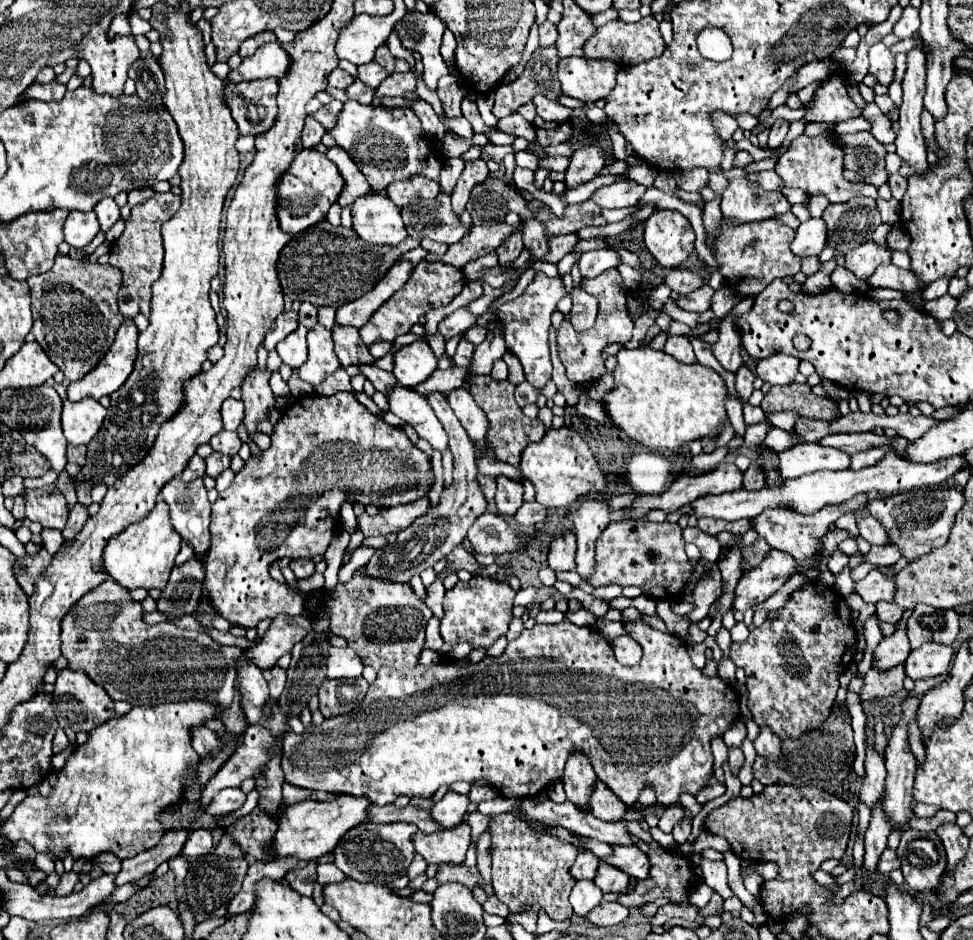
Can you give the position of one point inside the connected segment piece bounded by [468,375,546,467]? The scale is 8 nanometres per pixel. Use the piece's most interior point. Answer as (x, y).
(509, 430)

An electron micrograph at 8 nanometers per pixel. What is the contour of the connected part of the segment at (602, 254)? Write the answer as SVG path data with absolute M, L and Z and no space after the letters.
M600 249L600 251L586 251L580 255L578 267L584 279L598 277L602 271L616 269L620 265L620 255L614 249Z

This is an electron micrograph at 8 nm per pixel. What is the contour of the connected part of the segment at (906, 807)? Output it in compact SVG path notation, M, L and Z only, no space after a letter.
M908 695L902 699L902 721L898 725L894 725L892 737L888 739L886 753L884 753L888 777L886 777L886 791L884 791L882 803L884 803L884 811L890 817L892 827L902 827L902 829L908 827L908 821L912 817L912 801L914 801L912 799L912 779L916 773L916 759L914 759L914 755L910 751L910 743L908 743L908 725L910 725L910 721L916 719L918 705L920 705L920 699L914 695Z

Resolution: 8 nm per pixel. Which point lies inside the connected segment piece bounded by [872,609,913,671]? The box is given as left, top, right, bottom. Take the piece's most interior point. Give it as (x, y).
(891, 651)

